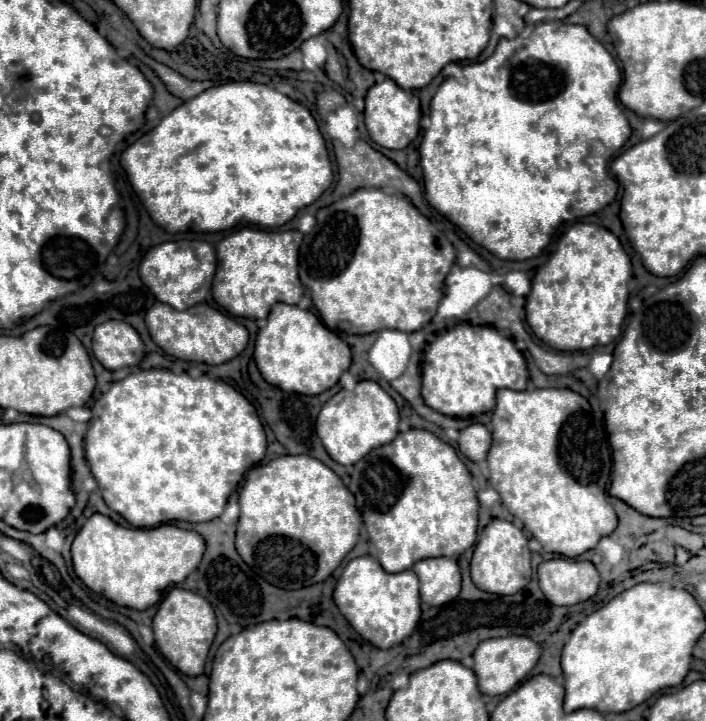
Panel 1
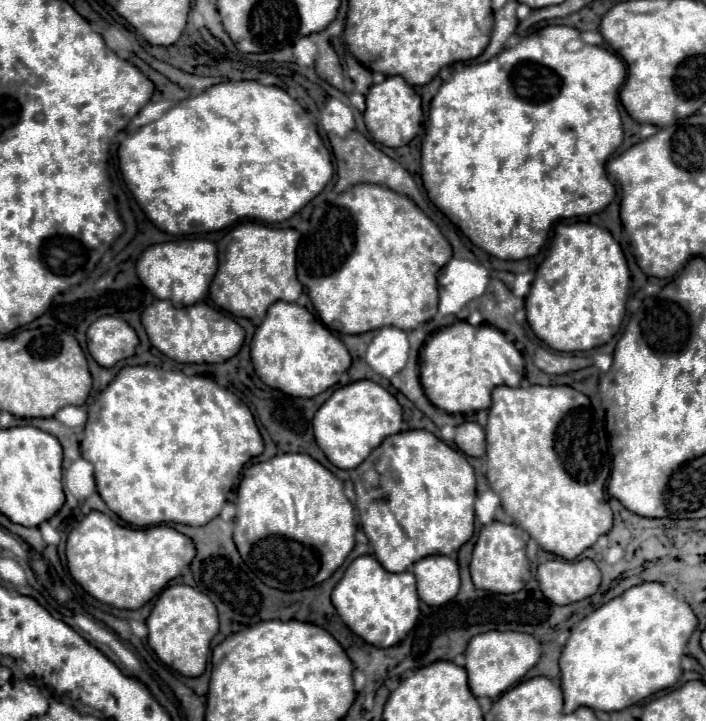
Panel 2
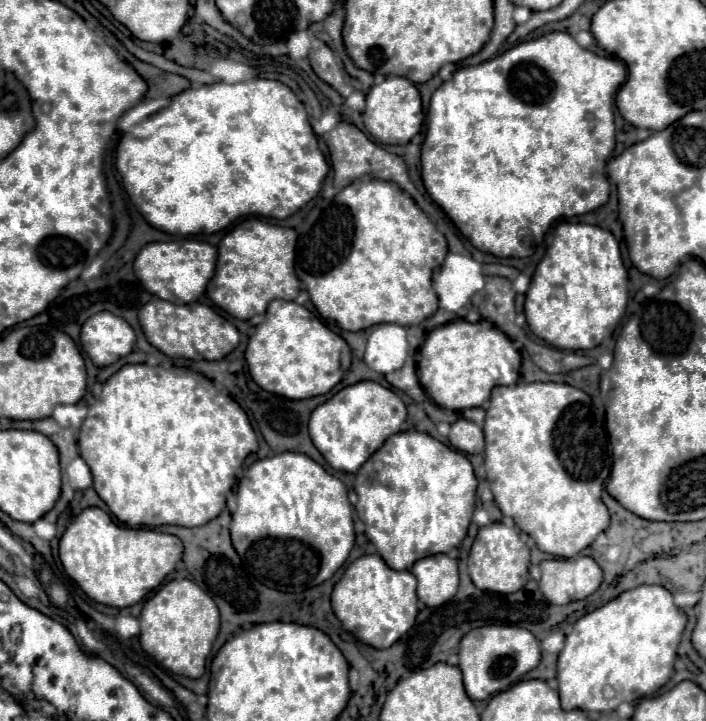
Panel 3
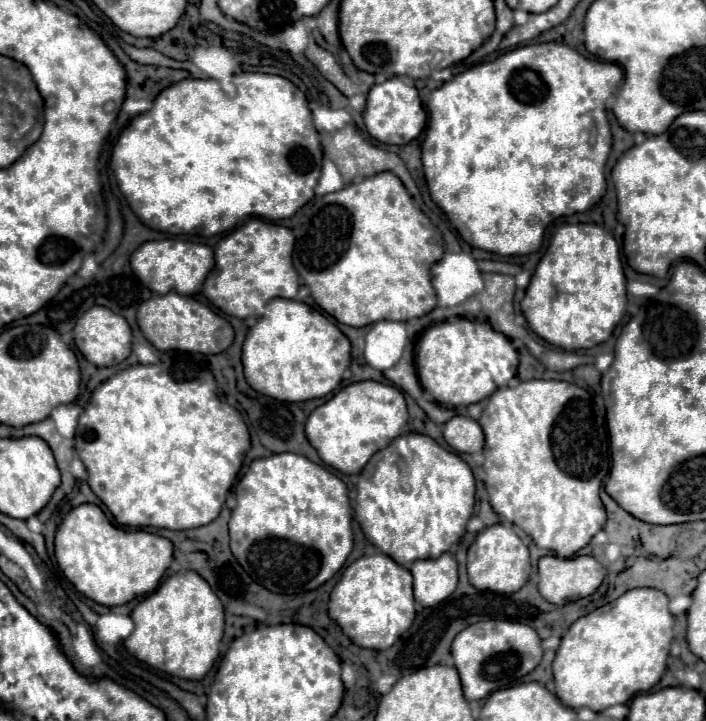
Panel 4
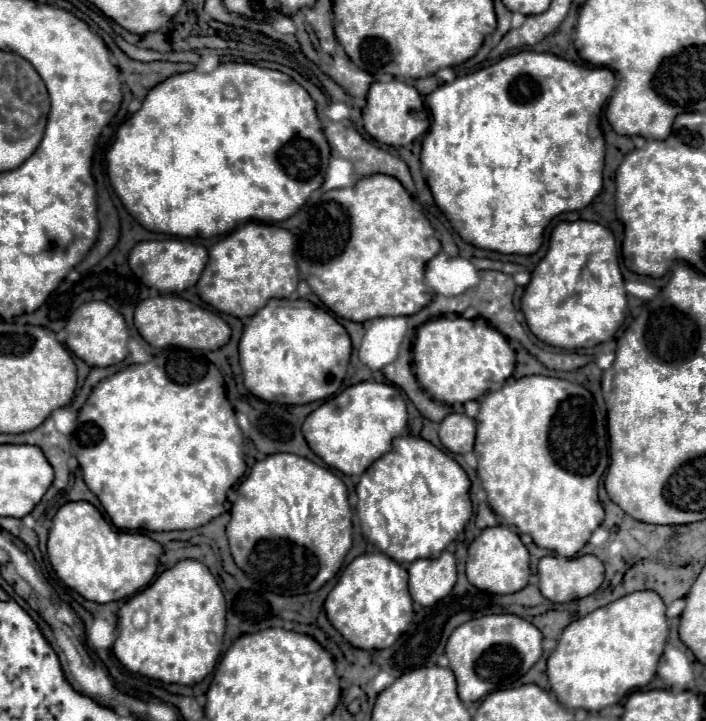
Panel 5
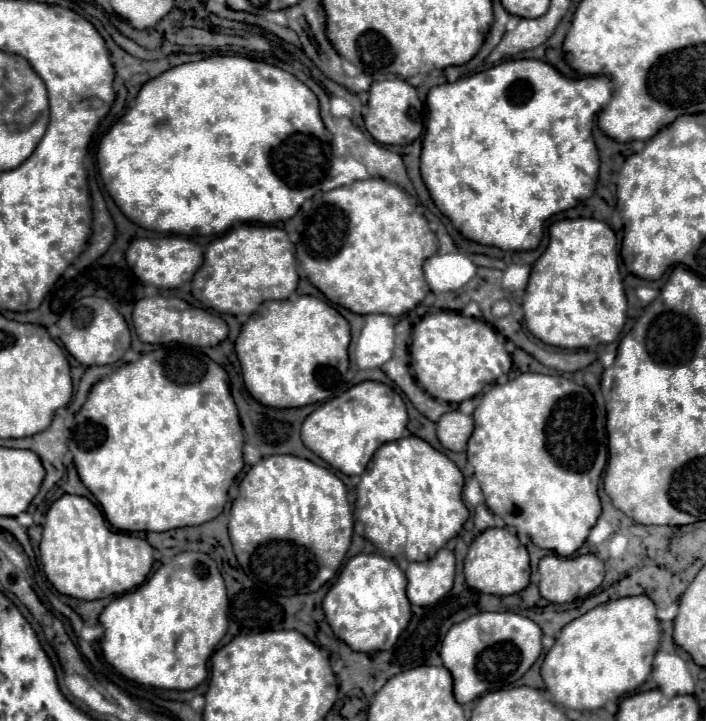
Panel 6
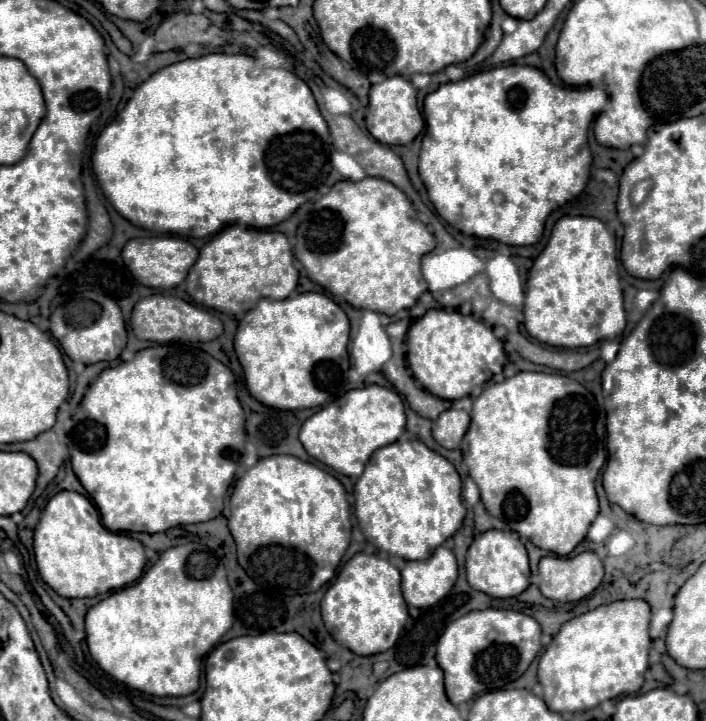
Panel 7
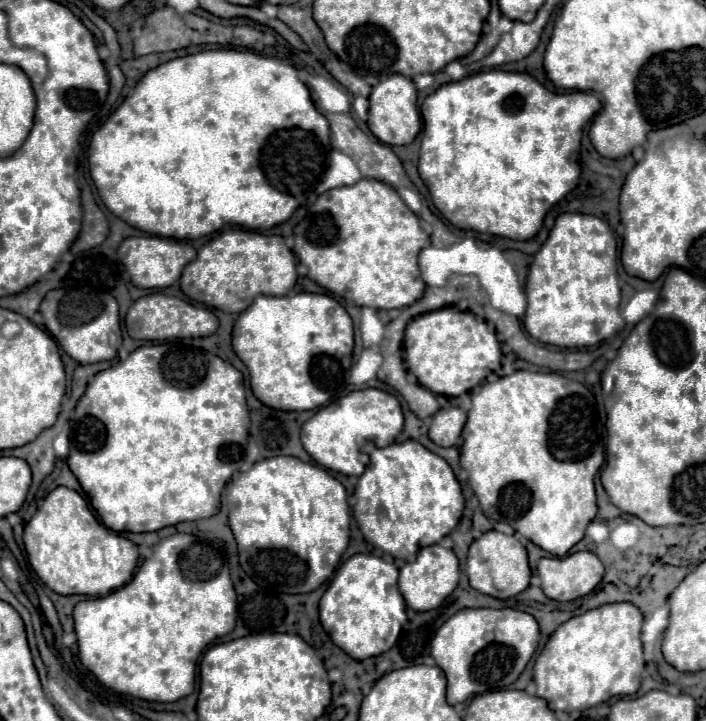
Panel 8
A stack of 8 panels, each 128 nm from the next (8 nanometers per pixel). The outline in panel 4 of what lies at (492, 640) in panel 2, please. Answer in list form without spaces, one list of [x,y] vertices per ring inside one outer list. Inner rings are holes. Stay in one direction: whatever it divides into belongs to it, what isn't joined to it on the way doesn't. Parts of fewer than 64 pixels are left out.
[[[488,618],[480,624],[470,624],[456,634],[452,642],[452,658],[462,680],[466,700],[482,700],[488,694],[514,686],[534,670],[542,658],[540,636],[528,624],[518,620]]]

